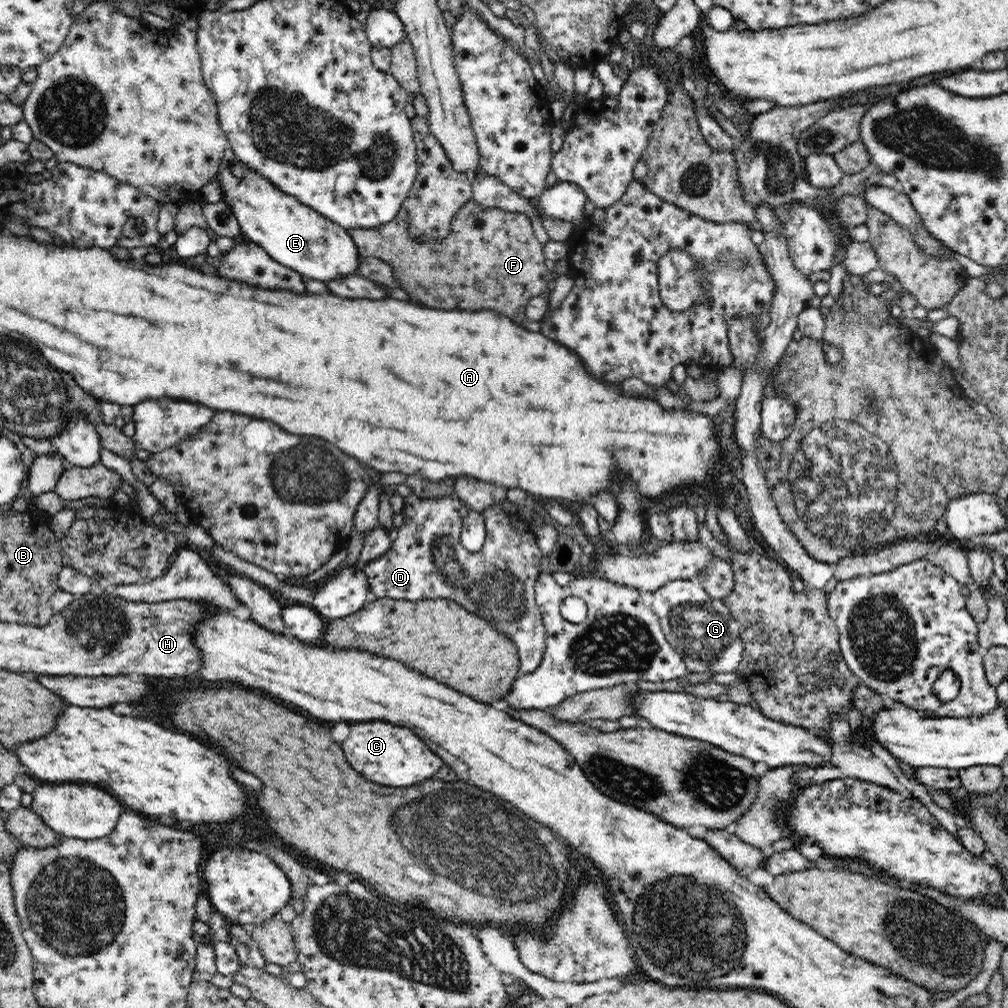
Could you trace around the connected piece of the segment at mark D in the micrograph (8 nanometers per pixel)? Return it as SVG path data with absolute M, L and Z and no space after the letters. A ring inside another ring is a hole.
M410 492L404 497L404 523L394 530L392 546L388 552L376 560L362 566L374 598L404 599L410 602L432 598L453 600L464 606L468 612L482 616L488 624L492 624L498 632L506 634L517 648L519 657L518 675L532 672L538 668L545 651L546 631L542 622L542 613L538 608L535 596L536 580L542 567L540 558L542 549L536 542L536 535L531 524L518 516L504 513L500 504L485 508L481 514L484 518L486 536L485 543L479 552L469 552L460 543L460 532L464 518L468 516L470 508L456 496L441 498L422 498Z

